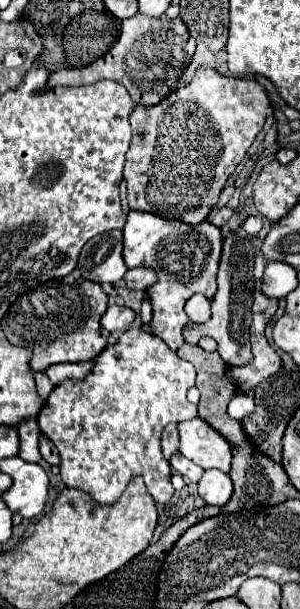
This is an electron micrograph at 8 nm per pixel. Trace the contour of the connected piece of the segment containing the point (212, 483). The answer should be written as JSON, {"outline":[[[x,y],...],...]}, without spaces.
{"outline":[[[206,470],[198,482],[198,492],[206,504],[224,506],[232,496],[232,480],[226,472]]]}

